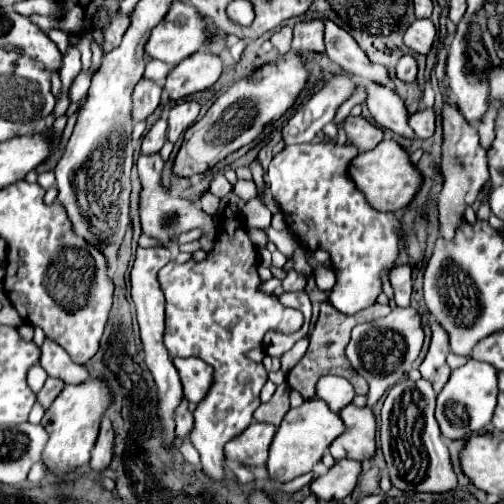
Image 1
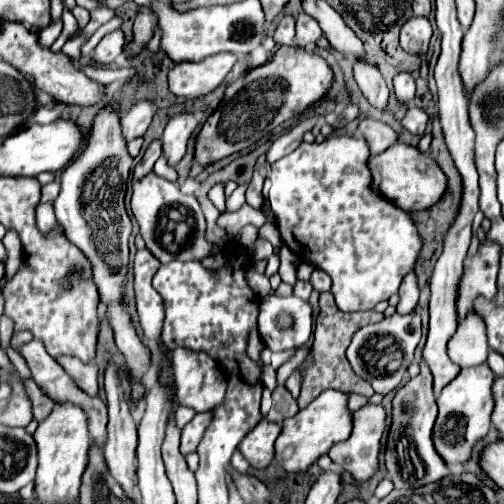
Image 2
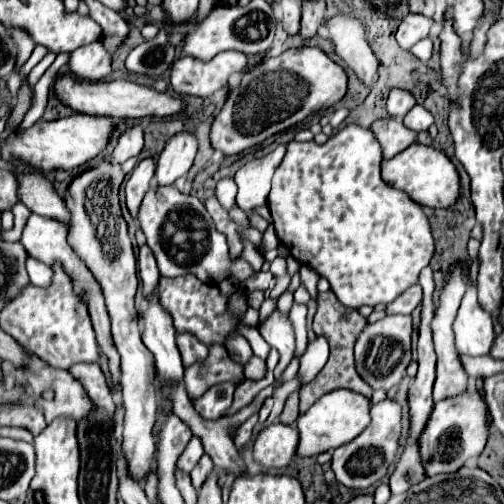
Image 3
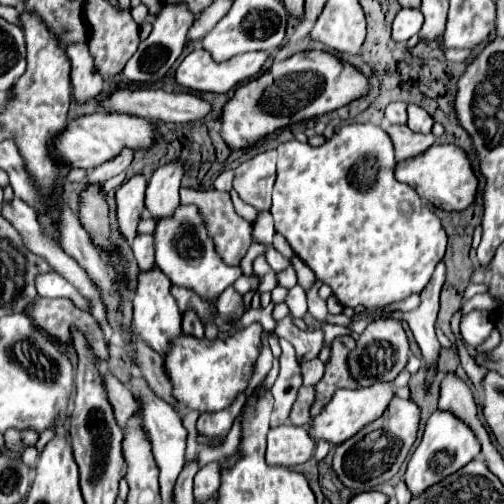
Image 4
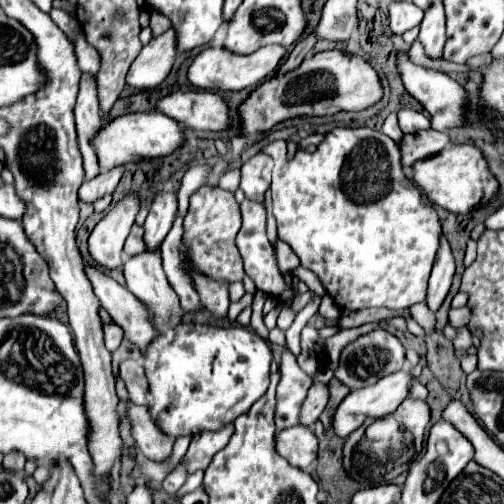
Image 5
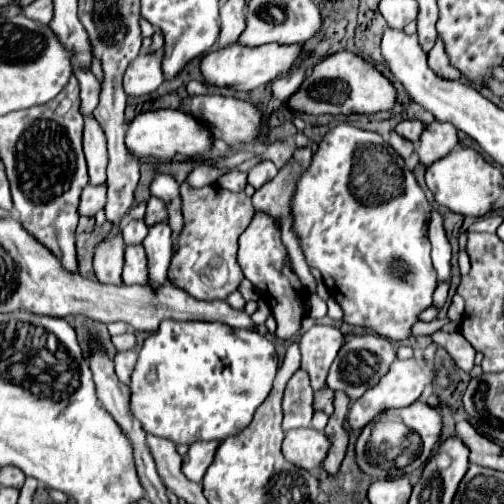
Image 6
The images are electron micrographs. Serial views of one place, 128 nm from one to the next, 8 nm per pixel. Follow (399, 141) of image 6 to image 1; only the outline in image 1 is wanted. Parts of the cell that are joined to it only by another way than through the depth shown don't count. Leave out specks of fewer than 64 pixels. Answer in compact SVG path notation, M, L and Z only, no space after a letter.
M404 54L398 64L396 64L396 76L404 82L414 82L416 80L416 72L418 72L418 66L416 66L416 60L410 56L410 54Z

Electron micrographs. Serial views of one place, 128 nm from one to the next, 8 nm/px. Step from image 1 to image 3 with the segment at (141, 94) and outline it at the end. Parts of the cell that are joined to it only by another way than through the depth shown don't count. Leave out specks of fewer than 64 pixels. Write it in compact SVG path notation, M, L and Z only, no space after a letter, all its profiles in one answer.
M134 124L130 128L126 128L120 136L118 136L118 144L112 152L112 162L122 164L132 156L138 156L140 150L144 146L144 128L142 124Z

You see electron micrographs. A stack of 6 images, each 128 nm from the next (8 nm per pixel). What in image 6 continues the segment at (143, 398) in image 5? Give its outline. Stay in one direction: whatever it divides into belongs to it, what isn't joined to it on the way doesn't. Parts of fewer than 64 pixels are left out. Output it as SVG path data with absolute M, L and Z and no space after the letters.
M128 350L128 352L118 352L116 358L114 358L114 364L116 364L116 374L120 376L120 380L124 384L130 382L130 374L134 370L134 364L136 364L136 352Z

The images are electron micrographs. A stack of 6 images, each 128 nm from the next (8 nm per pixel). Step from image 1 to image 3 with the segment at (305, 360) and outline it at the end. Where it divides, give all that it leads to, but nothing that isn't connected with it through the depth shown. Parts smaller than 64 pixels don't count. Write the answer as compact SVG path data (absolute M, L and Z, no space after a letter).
M332 290L318 294L318 312L314 316L314 332L316 336L324 336L330 344L330 360L326 362L326 366L320 370L320 374L306 384L304 388L300 388L300 412L306 412L320 396L336 390L336 388L354 388L354 392L362 394L362 396L372 396L372 388L358 376L356 368L354 368L354 342L358 338L358 334L364 330L364 326L368 324L368 320L352 308L344 308Z

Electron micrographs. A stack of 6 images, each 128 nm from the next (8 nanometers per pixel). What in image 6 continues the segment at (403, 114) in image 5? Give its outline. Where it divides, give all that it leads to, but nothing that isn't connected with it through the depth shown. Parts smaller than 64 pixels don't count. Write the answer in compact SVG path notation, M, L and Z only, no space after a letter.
M402 120L396 126L396 132L412 142L416 142L420 138L420 132L424 130L424 124L420 120Z

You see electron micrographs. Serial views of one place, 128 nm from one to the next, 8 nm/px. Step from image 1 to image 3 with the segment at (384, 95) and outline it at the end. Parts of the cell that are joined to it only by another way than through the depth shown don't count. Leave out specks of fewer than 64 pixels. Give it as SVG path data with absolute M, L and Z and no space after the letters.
M338 14L326 26L336 54L354 70L362 84L372 86L378 76L378 58L364 38L362 22L350 14Z

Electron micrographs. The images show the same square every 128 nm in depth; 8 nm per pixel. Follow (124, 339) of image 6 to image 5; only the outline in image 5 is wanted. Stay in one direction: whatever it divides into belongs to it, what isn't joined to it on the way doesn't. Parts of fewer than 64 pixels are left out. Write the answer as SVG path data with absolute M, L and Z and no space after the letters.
M110 322L110 324L102 324L102 332L104 332L104 344L106 344L106 348L110 350L110 352L114 352L118 346L120 346L120 342L122 342L122 332L120 332L120 326L118 324L114 324L114 322Z

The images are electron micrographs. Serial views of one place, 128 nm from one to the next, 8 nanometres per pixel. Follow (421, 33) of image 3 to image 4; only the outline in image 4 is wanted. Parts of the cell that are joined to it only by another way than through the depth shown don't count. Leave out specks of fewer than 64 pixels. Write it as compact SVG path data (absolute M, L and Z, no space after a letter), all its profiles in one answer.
M402 8L392 26L392 40L406 44L414 34L420 32L422 24L424 24L424 16L420 10Z

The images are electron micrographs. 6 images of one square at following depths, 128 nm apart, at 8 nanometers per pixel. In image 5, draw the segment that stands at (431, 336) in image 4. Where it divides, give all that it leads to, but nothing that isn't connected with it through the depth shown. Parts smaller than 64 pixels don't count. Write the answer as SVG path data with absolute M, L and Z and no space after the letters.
M442 238L434 268L432 268L432 276L428 282L428 296L426 296L426 304L432 312L436 312L440 308L440 304L444 302L444 298L450 290L450 284L452 284L452 276L454 276L452 252L448 248L448 242Z

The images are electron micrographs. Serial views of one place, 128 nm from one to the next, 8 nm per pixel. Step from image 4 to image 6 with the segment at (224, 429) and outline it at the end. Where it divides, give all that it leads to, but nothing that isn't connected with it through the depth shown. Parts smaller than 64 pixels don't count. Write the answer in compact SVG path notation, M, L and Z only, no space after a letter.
M218 440L190 444L188 458L184 456L184 462L182 462L182 472L186 474L188 480L194 480L194 482L200 482L202 480L208 464L212 464L212 460L214 460L214 454L216 454L218 444L220 444Z

